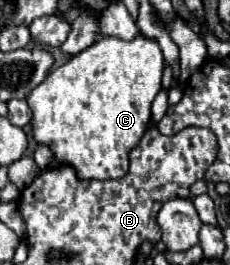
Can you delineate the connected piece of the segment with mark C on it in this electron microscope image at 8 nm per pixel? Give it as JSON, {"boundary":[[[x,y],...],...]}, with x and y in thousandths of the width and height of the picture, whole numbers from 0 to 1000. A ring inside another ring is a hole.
{"boundary":[[[435,136],[391,181],[313,211],[287,242],[226,264],[209,294],[157,325],[122,362],[139,415],[139,506],[148,528],[235,566],[235,589],[322,626],[348,672],[522,672],[557,649],[557,574],[609,536],[652,453],[652,400],[704,340],[713,211],[696,174],[635,136],[583,151],[530,151],[504,136]]]}

